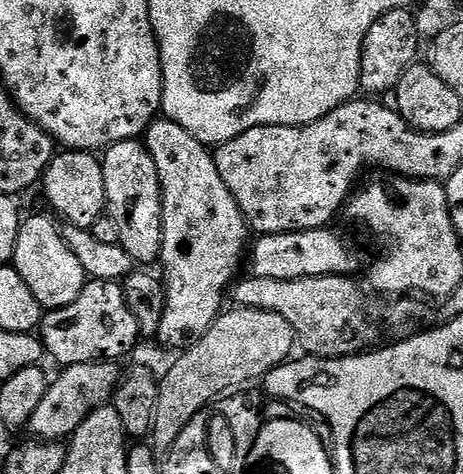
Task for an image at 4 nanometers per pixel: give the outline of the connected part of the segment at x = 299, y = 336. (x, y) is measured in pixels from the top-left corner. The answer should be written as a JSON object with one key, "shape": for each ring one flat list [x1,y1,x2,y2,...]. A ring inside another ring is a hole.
{"shape":[[248,275,246,279,231,285,230,303,240,308,256,308,281,314,281,318,293,326,298,347,303,347,308,357,321,360,355,358,380,343,379,316,351,276,278,280]]}

